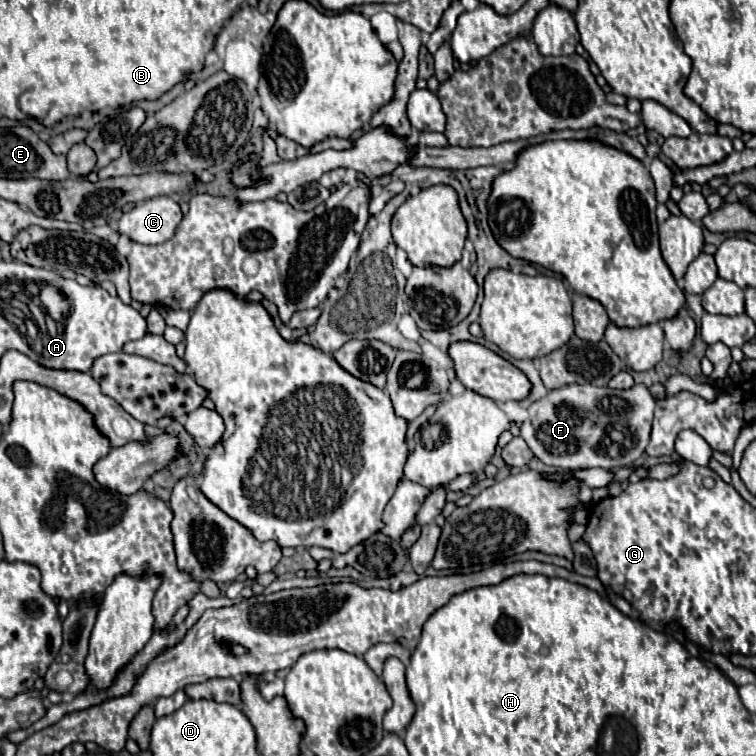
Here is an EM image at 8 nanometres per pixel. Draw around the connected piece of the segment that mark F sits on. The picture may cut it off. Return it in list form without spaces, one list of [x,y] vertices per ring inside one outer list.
[[[570,384],[560,390],[552,390],[542,400],[530,404],[530,416],[522,424],[520,432],[532,454],[554,468],[628,468],[648,446],[654,404],[656,402],[644,384],[634,384],[628,390]]]

